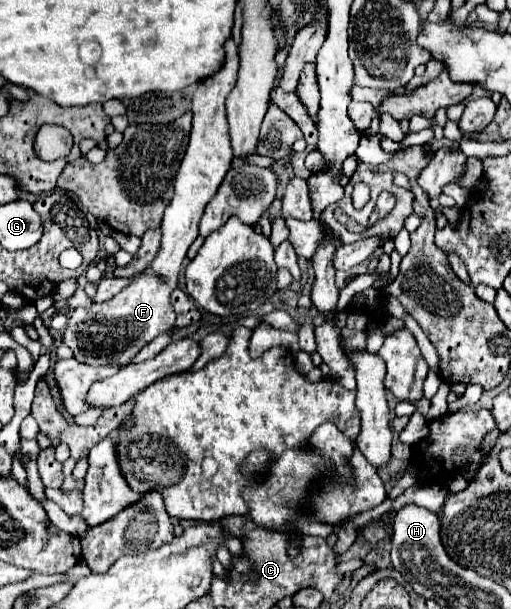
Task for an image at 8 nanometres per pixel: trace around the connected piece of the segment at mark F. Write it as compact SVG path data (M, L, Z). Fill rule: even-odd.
M233 39L225 43L225 63L217 75L205 77L191 95L193 103L193 129L189 147L181 161L175 177L175 195L161 223L161 247L153 263L143 269L143 275L135 277L127 287L123 287L111 301L93 303L89 307L79 307L71 313L61 341L73 351L73 357L81 363L95 367L115 365L125 367L131 359L157 335L171 329L175 323L175 311L169 303L171 293L177 289L177 275L191 244L199 235L199 221L203 217L205 205L217 193L225 173L233 161L233 149L229 141L229 127L225 117L225 99L235 87L239 69L237 45Z

